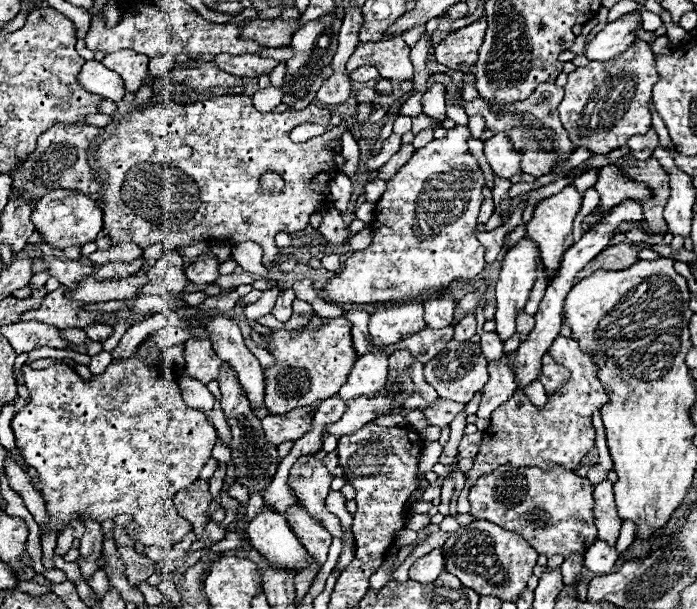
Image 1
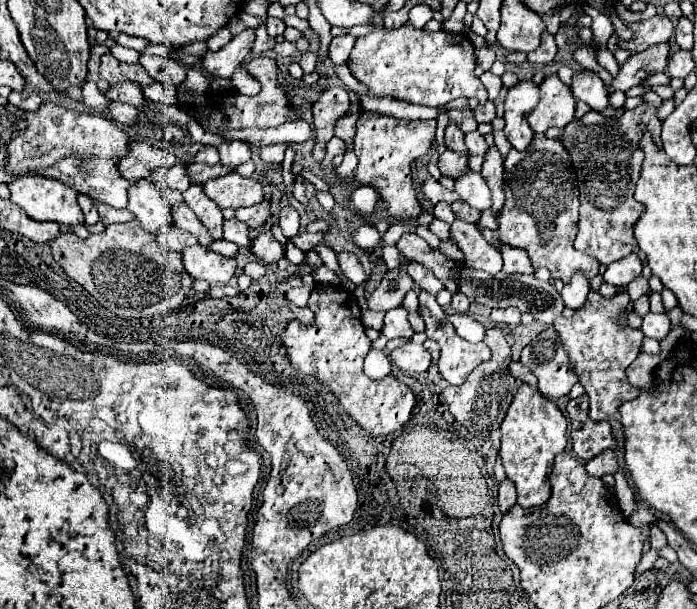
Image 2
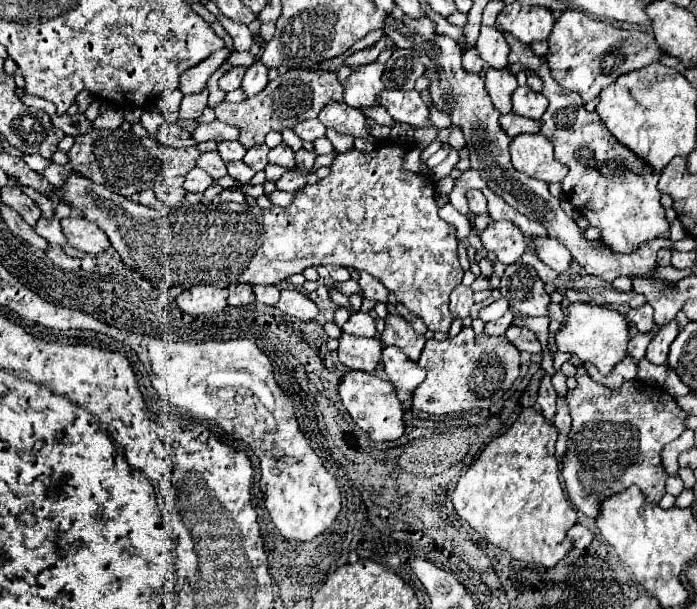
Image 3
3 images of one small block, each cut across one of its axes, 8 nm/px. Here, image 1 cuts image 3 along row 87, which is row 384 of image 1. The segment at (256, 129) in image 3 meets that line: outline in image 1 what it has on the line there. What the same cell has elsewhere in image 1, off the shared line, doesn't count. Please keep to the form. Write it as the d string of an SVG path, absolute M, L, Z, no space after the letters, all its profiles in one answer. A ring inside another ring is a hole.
M334 318L330 320L324 328L320 330L306 330L306 332L298 332L298 330L274 330L274 338L264 336L270 342L270 352L276 356L276 364L272 368L264 370L264 380L266 380L266 408L270 410L270 414L284 414L290 412L294 408L300 406L312 406L316 400L322 402L330 396L334 396L340 386L344 384L348 372L352 370L352 364L360 358L354 350L352 344L352 334L350 334L352 324L346 318Z

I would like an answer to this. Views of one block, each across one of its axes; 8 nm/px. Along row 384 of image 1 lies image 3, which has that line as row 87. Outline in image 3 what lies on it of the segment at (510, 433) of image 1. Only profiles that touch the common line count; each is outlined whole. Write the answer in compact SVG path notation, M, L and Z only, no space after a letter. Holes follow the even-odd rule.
M566 10L554 22L552 34L548 36L548 46L550 48L546 54L546 62L554 80L562 88L578 92L584 102L594 100L600 90L612 84L620 74L644 68L652 62L658 62L662 56L652 32L614 28L612 24L592 20L590 16L578 10ZM612 50L616 52L616 60L612 60L610 64L610 58L614 58Z

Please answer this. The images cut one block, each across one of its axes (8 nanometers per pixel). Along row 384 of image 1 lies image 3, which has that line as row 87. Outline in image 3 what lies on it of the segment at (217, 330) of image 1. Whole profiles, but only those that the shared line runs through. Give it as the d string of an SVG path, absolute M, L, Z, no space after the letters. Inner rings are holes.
M256 60L248 70L246 70L246 76L244 76L244 82L242 82L242 90L248 94L248 96L254 96L256 92L260 92L264 86L268 84L268 68Z

